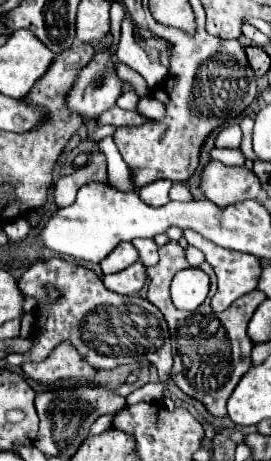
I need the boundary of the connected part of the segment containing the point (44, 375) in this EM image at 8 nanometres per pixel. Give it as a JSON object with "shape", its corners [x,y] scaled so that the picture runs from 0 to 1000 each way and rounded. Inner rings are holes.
{"shape":[[[225,746],[203,755],[173,781],[151,790],[85,790],[85,807],[122,820],[137,833],[196,833],[232,820],[343,820],[358,811],[351,798],[314,790],[284,759],[262,746]]]}

